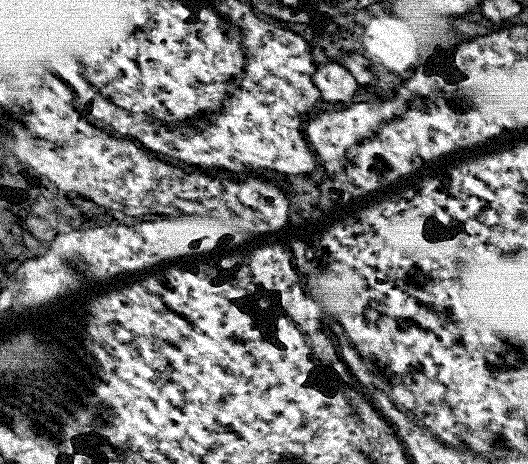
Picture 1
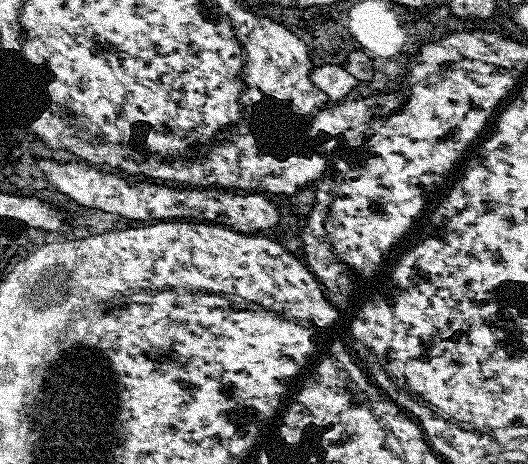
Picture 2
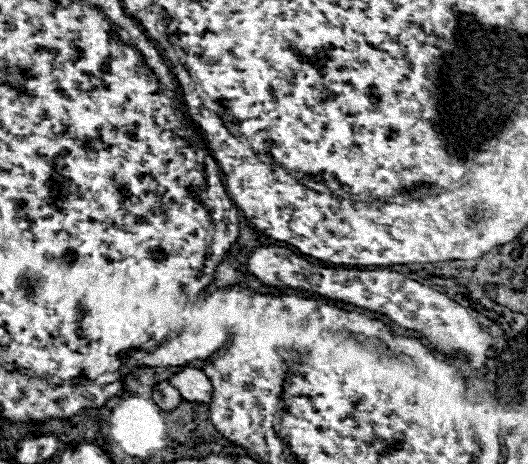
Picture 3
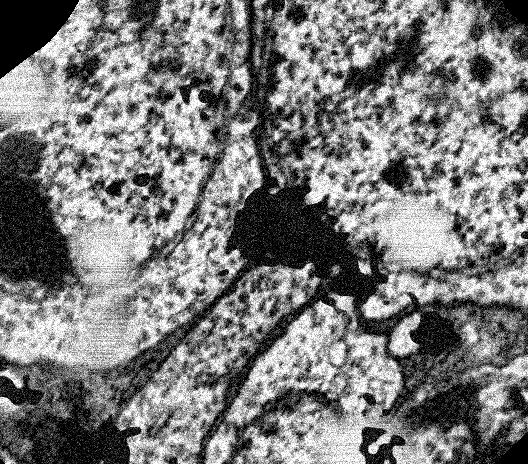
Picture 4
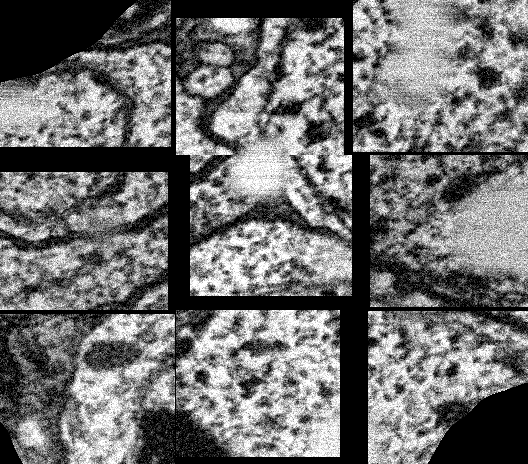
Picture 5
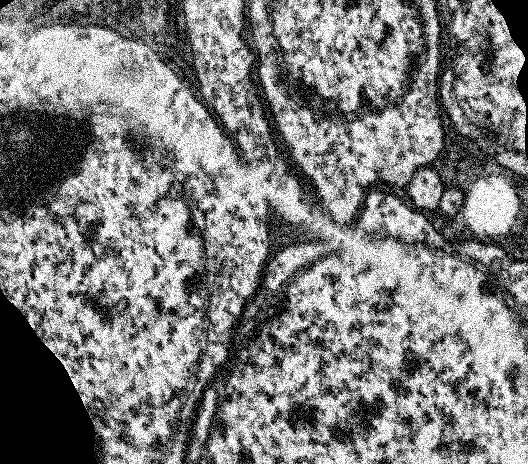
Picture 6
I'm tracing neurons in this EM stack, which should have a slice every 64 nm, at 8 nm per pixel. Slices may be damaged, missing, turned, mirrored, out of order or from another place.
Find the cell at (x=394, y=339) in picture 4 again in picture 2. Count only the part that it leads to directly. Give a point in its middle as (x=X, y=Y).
(x=336, y=82)

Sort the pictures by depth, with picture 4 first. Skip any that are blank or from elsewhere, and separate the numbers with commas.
4, 5, 1, 6, 3, 2

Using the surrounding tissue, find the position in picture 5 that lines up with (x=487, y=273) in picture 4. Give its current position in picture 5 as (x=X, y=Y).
(x=286, y=25)

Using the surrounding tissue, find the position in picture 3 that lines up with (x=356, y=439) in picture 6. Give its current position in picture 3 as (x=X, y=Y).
(x=46, y=169)

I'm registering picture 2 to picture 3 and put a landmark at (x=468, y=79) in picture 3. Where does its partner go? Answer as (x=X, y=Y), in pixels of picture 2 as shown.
(x=90, y=422)

